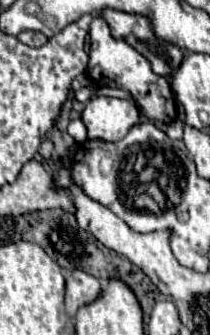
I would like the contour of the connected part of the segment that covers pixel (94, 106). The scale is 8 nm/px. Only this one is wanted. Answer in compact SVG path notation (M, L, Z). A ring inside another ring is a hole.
M97 96L89 100L81 118L87 126L89 138L117 142L139 122L139 110L131 100Z

